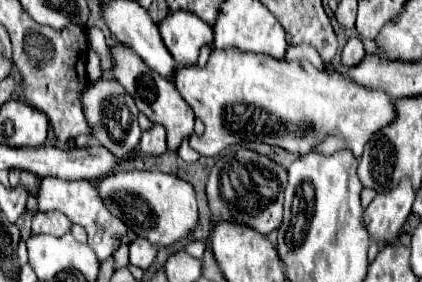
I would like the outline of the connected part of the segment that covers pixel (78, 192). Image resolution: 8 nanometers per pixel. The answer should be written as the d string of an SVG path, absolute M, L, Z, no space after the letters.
M47 176L41 182L37 200L39 200L41 212L57 210L57 212L63 212L73 224L83 226L89 236L89 246L95 250L99 260L109 258L115 252L115 248L121 244L121 236L127 232L127 226L119 218L111 216L111 212L107 212L103 200L99 200L99 192L95 188L95 184L89 180L71 182L71 180L55 180L53 176Z

